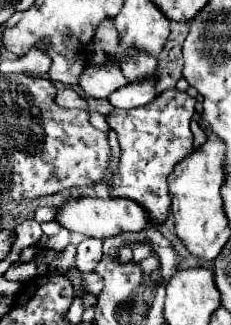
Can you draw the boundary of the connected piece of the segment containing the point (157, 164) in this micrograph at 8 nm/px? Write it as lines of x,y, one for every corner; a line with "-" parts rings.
168,89
160,93
150,105
138,109
112,109
106,115
108,125
118,135
118,143
122,149
118,171
112,175
110,195
114,197
128,197
140,203
146,211
150,211
152,223
162,223
170,209
170,195
168,195
168,175
174,165
190,153
192,147
192,131
190,121
194,117
196,99
190,97
186,91

